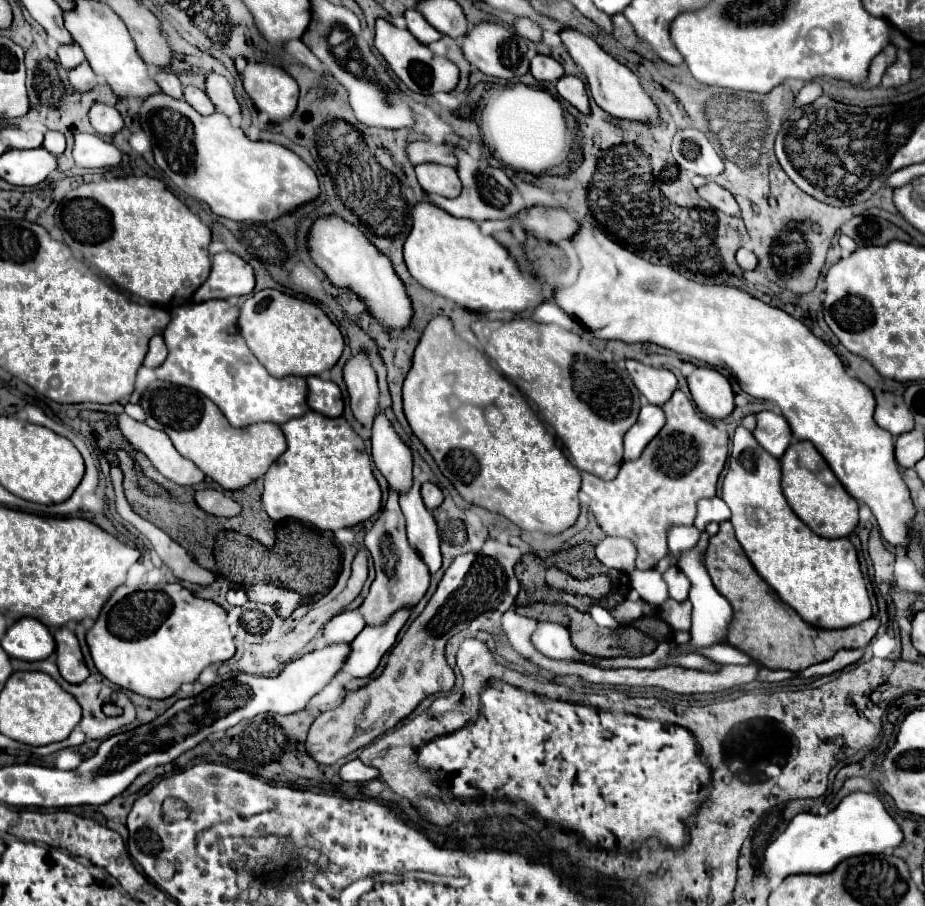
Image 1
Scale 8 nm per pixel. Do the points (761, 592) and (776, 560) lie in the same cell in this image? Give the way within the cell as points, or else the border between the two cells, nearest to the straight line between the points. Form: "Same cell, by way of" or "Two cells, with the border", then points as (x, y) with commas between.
Two cells, with the border (748, 556), (754, 568), (760, 573), (760, 576), (768, 581), (768, 584), (787, 604)

